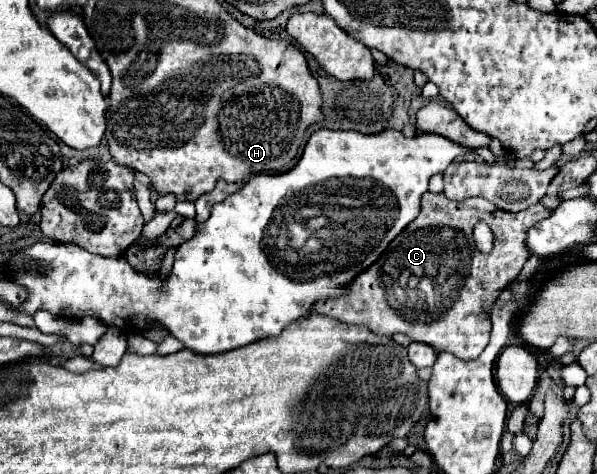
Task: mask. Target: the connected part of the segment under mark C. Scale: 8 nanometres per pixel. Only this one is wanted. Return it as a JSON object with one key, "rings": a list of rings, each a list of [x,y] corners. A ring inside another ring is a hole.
{"rings":[[[425,192],[421,200],[421,212],[393,244],[383,252],[383,256],[365,272],[361,272],[351,282],[351,292],[341,298],[329,298],[317,302],[313,312],[337,318],[345,324],[361,324],[371,332],[381,336],[393,336],[395,332],[407,334],[411,342],[423,342],[435,348],[437,352],[451,352],[461,360],[475,360],[489,342],[489,304],[499,298],[499,292],[511,284],[521,272],[523,264],[529,260],[529,248],[525,246],[525,232],[533,228],[537,222],[551,216],[551,208],[543,204],[533,204],[527,210],[517,214],[495,208],[485,198],[469,198],[463,202],[453,202],[443,194]],[[477,222],[487,222],[493,230],[493,236],[501,238],[501,248],[493,248],[491,254],[481,254],[473,244],[473,226]]]}

